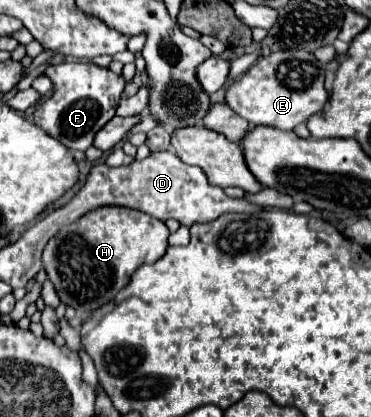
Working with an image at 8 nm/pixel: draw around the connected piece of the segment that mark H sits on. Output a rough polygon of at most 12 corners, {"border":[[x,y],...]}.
{"border":[[97,207],[55,233],[43,267],[75,311],[109,303],[167,251],[169,229]]}

